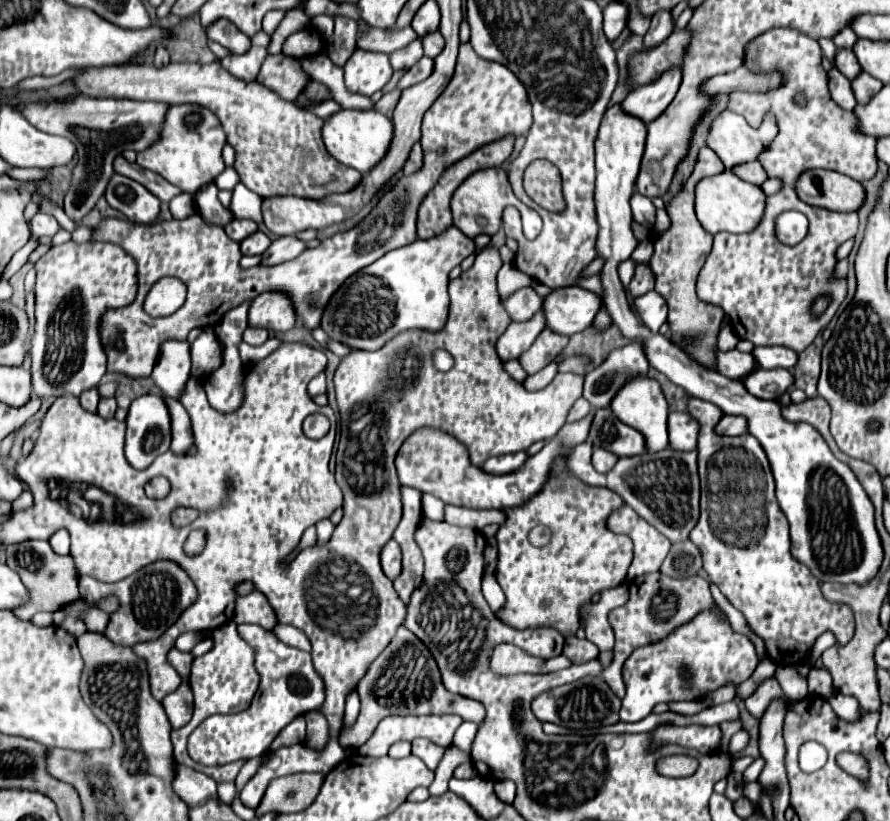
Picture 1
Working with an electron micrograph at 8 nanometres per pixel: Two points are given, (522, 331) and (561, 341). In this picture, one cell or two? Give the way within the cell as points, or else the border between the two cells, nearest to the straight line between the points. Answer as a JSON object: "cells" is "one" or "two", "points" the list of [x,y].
{"cells":"two","points":[[518,359],[522,352],[530,348],[538,334],[545,327]]}

